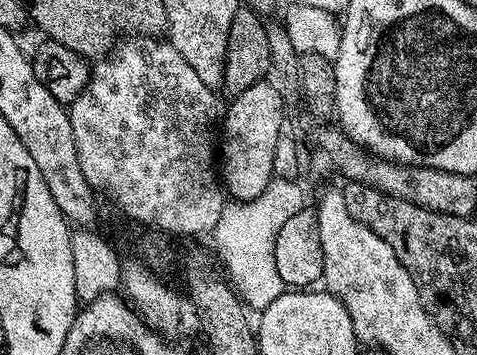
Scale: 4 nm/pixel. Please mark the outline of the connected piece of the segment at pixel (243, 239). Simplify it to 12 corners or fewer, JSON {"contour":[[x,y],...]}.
{"contour":[[272,179],[227,200],[212,234],[225,276],[255,311],[287,292],[276,235],[307,204]]}

